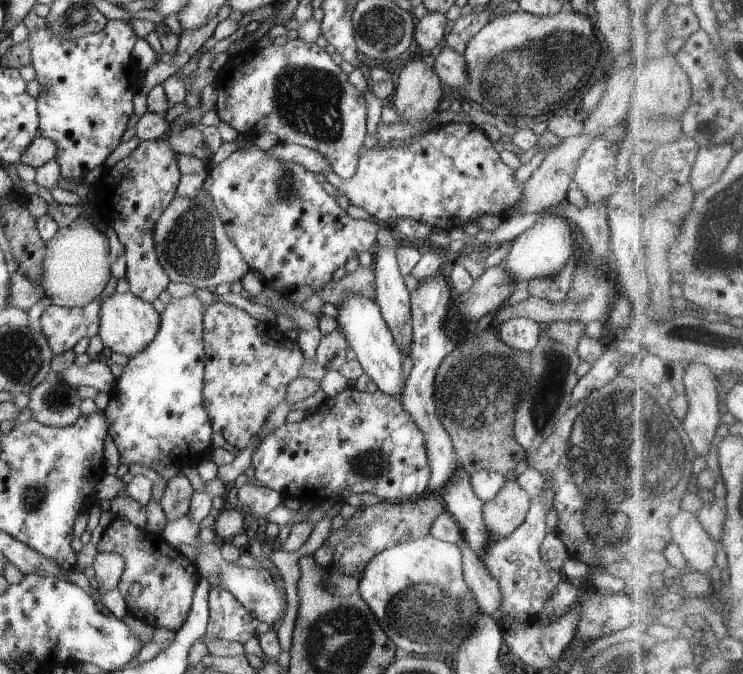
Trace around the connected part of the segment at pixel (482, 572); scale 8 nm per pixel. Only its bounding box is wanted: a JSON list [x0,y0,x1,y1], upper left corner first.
[457,540,503,617]

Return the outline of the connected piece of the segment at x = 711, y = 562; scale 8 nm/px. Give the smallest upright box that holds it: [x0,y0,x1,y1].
[672,510,721,575]

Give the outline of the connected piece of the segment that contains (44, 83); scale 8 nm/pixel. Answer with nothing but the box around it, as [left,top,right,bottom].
[23,11,142,179]

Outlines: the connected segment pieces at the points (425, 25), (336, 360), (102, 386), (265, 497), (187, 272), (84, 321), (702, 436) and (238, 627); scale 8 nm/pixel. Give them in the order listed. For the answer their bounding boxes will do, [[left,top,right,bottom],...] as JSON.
[[414,13,447,57],[315,329,349,371],[59,361,117,394],[238,481,283,520],[152,189,250,290],[40,298,101,355],[684,363,722,455],[206,587,258,645]]

